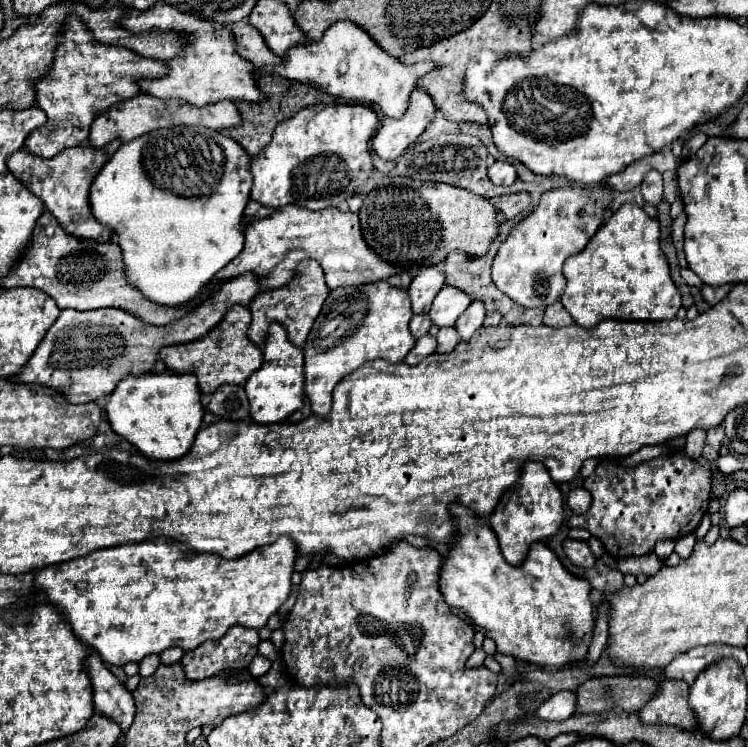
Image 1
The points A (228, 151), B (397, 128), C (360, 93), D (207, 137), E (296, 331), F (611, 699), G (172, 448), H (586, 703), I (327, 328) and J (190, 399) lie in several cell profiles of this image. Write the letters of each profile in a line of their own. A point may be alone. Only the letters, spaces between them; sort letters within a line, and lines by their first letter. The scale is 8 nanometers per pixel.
A D
B
C
E
F H
G J
I

